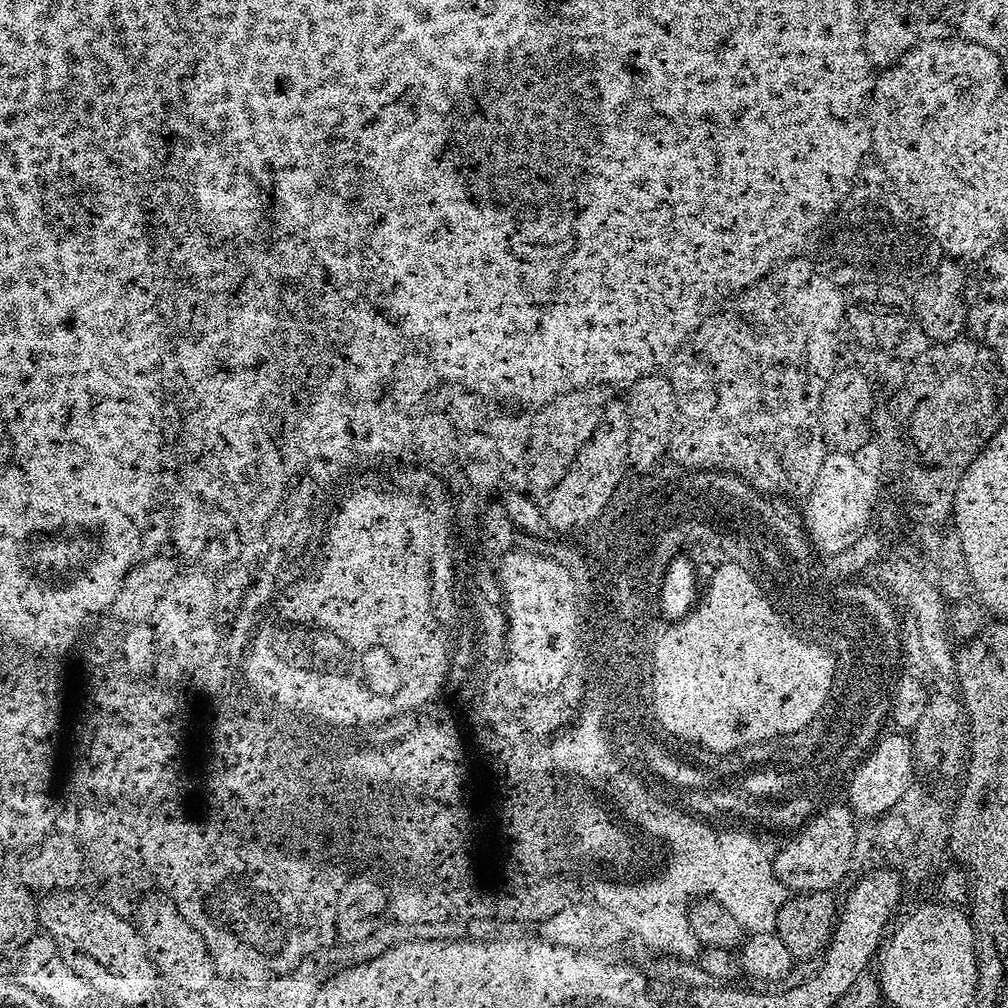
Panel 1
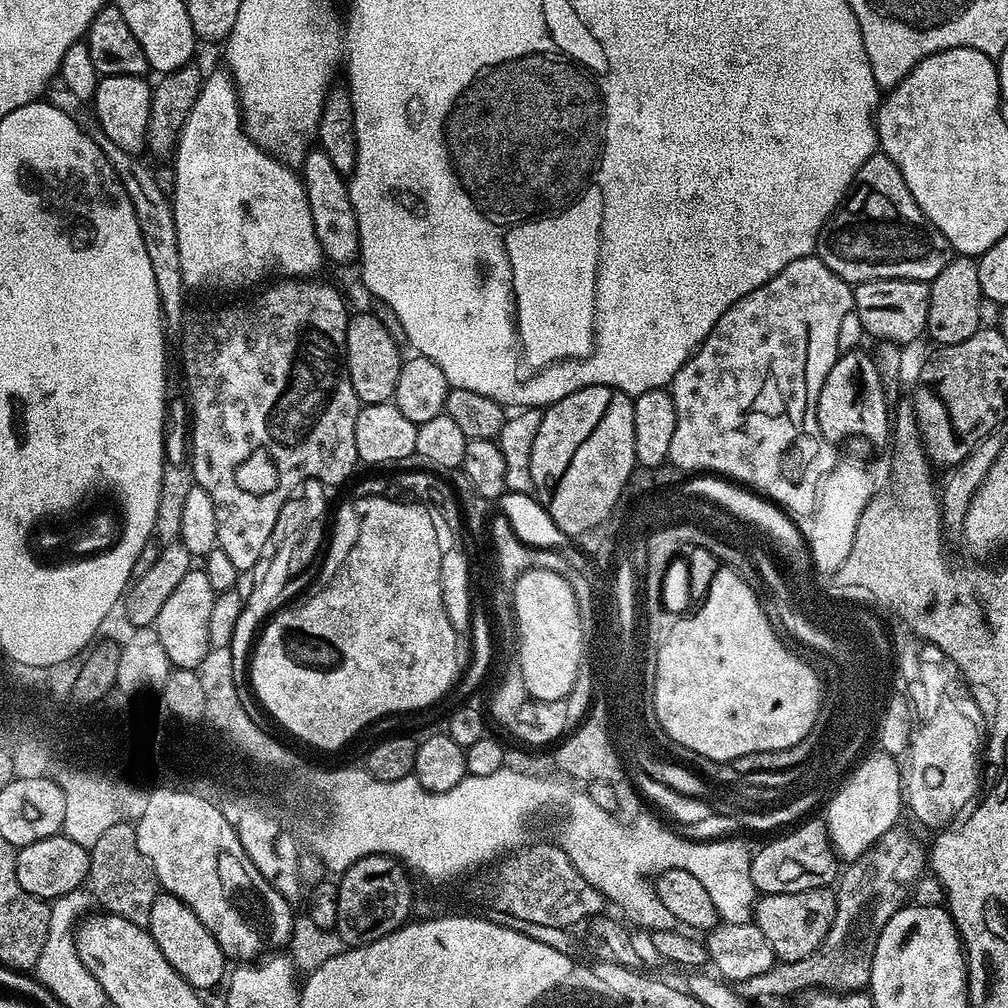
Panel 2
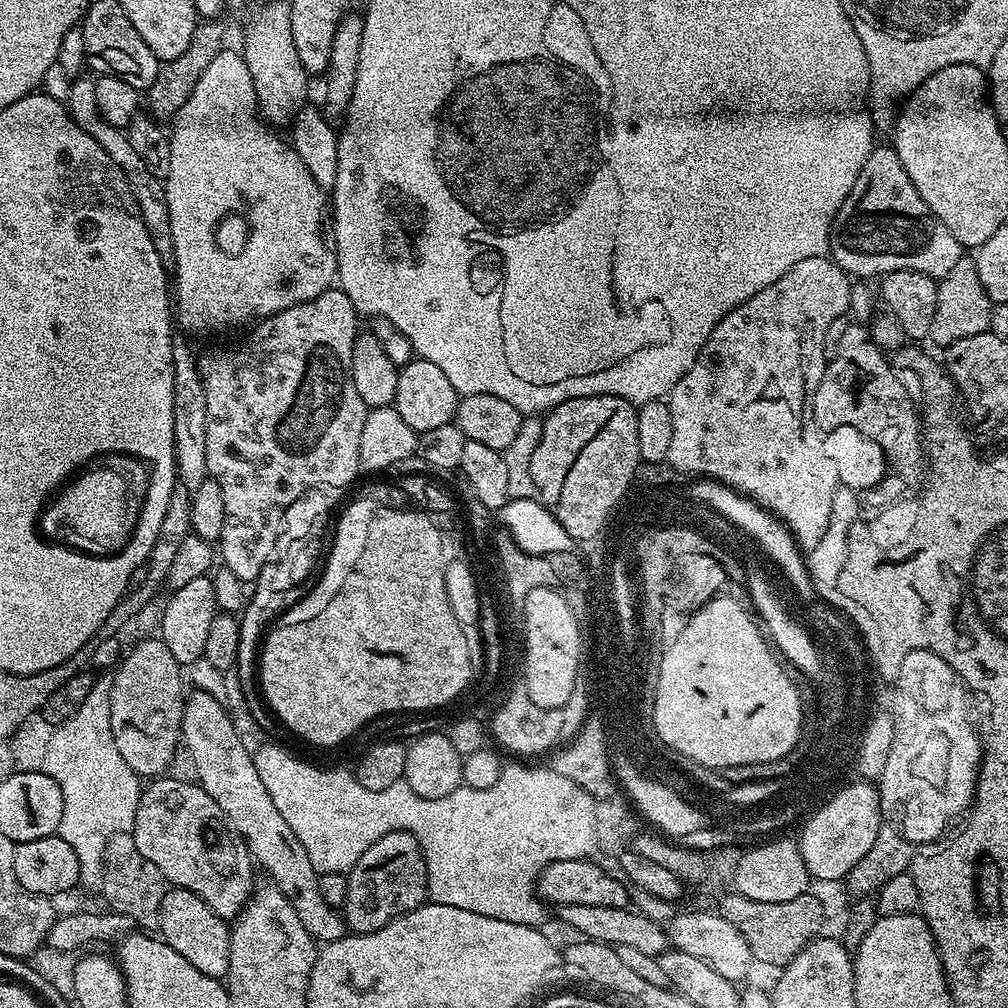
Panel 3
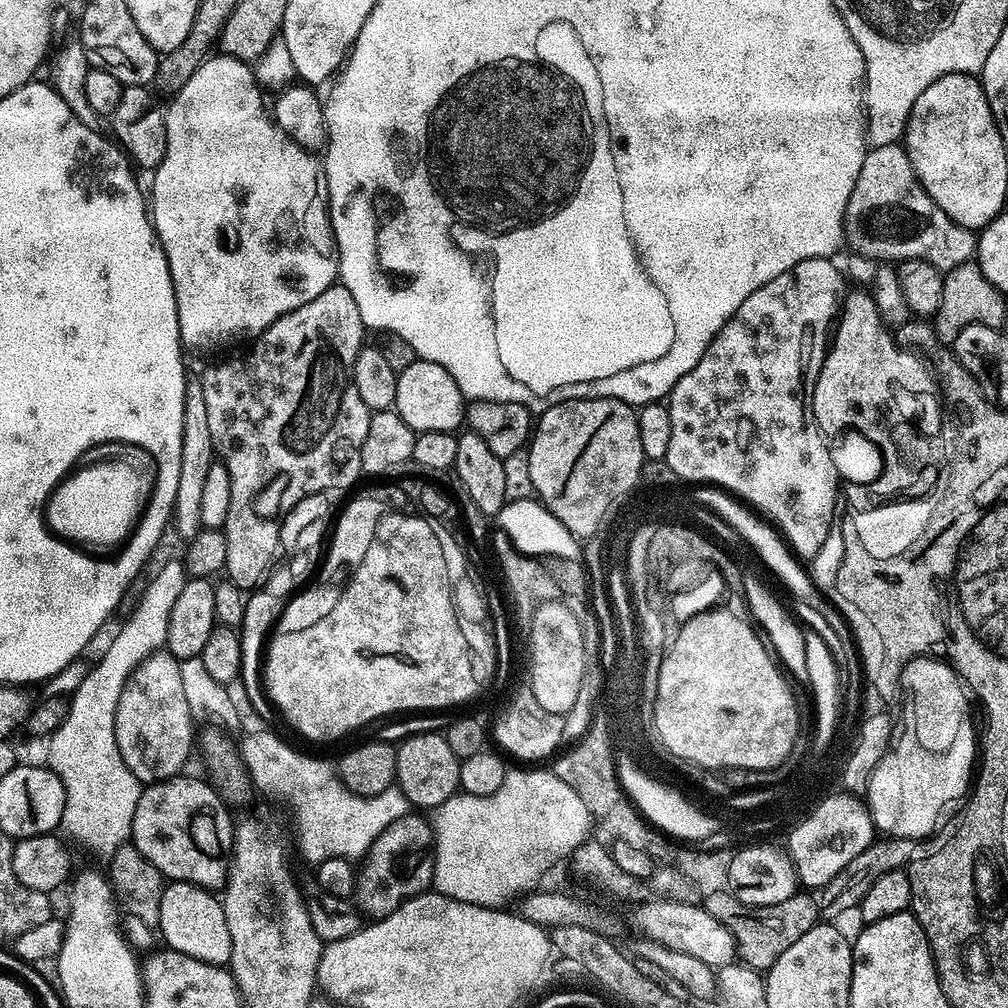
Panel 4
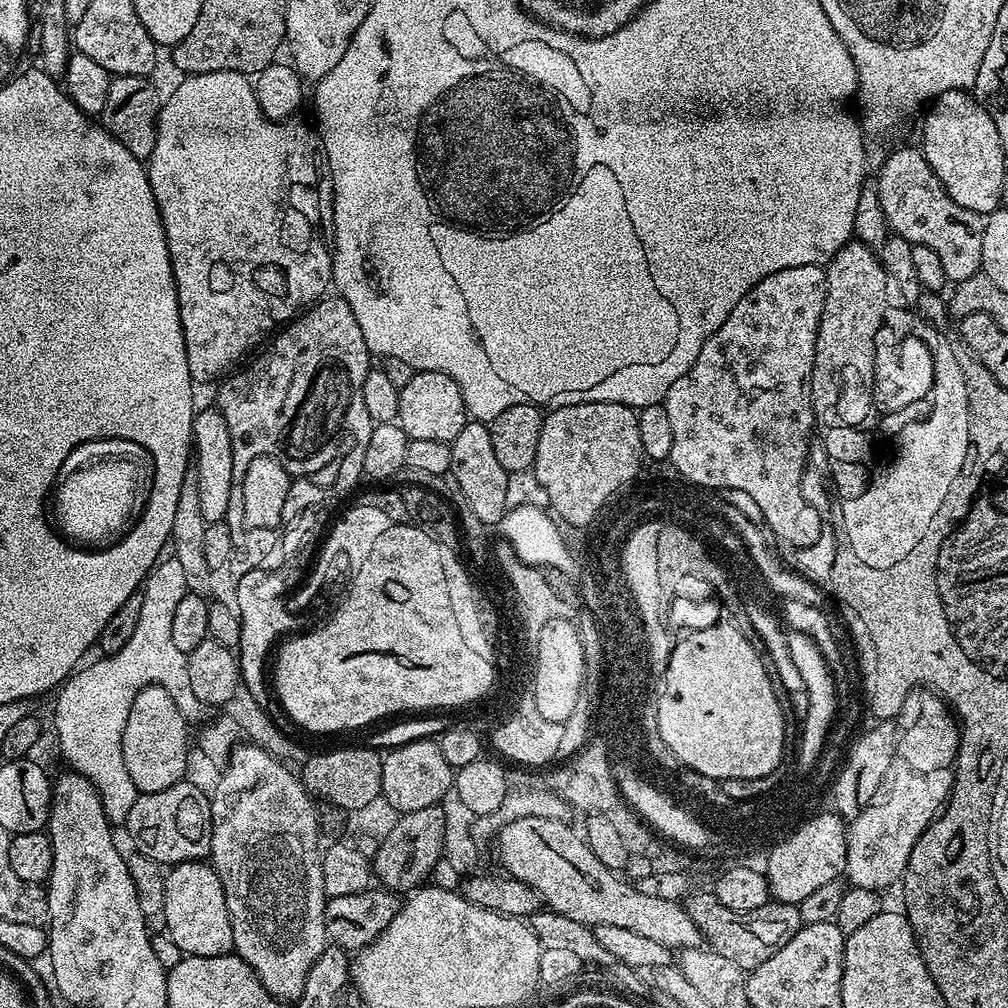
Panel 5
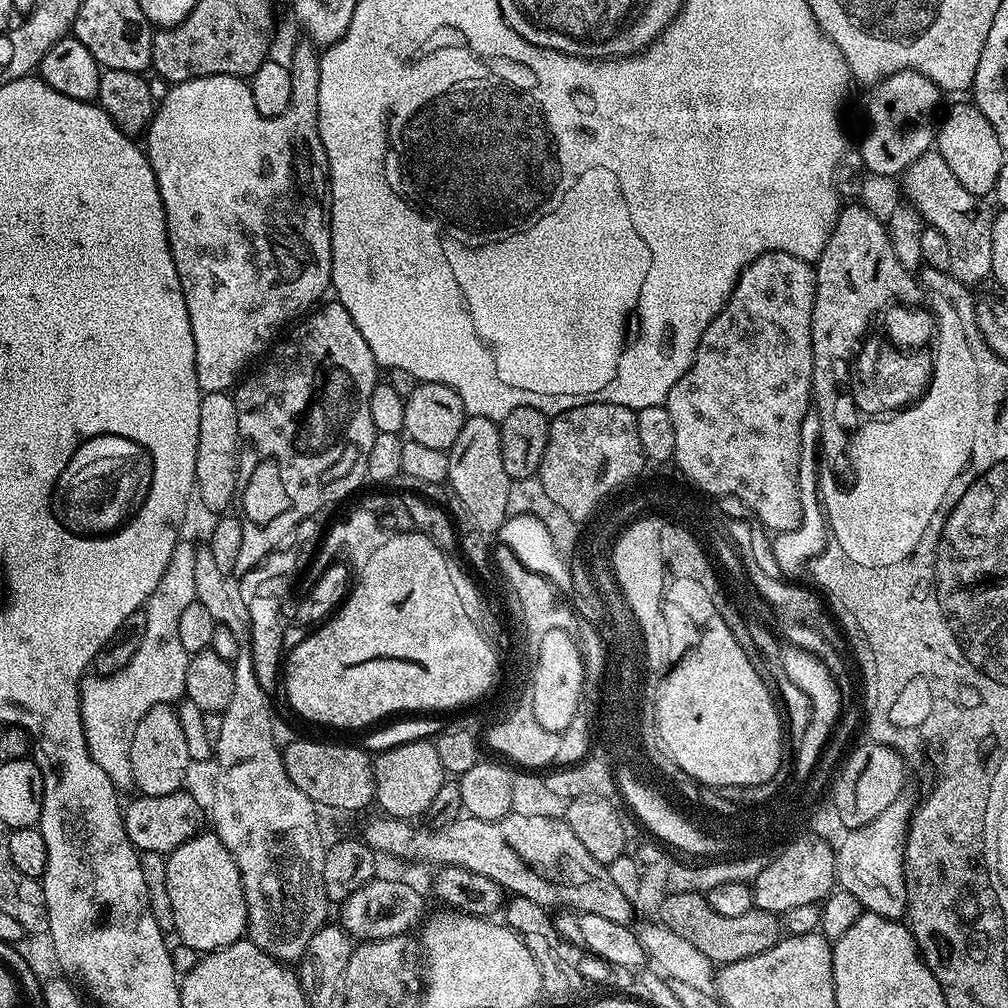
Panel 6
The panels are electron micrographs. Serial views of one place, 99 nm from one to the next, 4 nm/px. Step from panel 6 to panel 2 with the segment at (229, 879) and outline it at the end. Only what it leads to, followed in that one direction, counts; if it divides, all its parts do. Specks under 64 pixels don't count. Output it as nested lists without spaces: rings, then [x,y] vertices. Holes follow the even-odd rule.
[[[160,891],[154,898],[154,906],[150,906],[150,922],[146,927],[166,960],[174,966],[174,970],[178,970],[178,974],[182,974],[182,978],[186,978],[192,988],[205,990],[214,987],[220,979],[220,983],[225,979],[226,957],[222,946],[218,946],[214,934],[206,930],[206,926],[198,920],[198,914],[194,914],[186,902],[174,898],[169,892]]]

